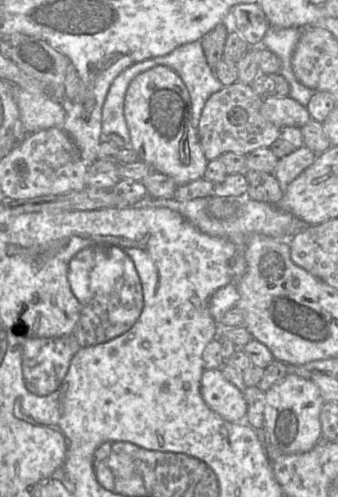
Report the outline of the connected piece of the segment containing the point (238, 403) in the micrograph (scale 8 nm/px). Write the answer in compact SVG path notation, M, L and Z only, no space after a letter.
M220 368L204 370L200 392L206 405L226 421L236 422L247 414L243 393L225 378Z

